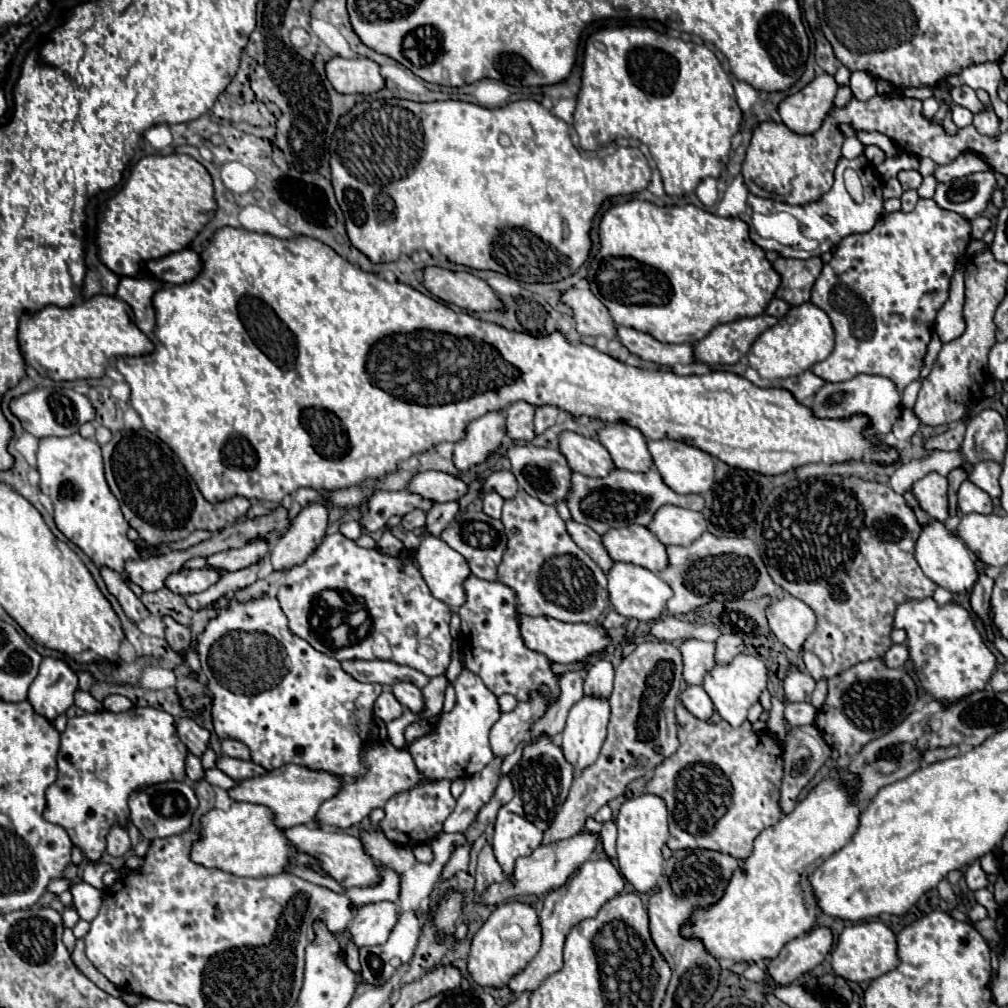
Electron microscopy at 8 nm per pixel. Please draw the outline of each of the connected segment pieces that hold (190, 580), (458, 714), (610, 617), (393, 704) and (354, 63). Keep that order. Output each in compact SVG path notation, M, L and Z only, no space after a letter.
M211 568L181 570L181 572L175 572L173 576L169 576L165 580L165 586L177 594L195 594L195 592L207 590L209 586L219 582L219 578L221 578L219 572L211 570Z
M463 670L455 680L457 704L451 712L443 714L437 726L429 736L423 736L408 745L417 769L427 778L433 780L455 780L455 778L469 778L481 768L485 768L493 760L493 752L489 748L489 730L499 720L499 704L497 696L473 676L473 672Z
M613 608L609 610L609 614L605 616L605 622L603 622L603 626L605 628L619 628L619 626L623 626L627 622L627 618L625 616L621 616L621 614L617 614Z
M383 690L379 694L379 698L375 700L373 713L387 724L387 722L391 722L403 714L403 706L397 702L397 698L393 696L391 690Z
M333 58L325 66L327 78L341 94L373 94L385 86L379 66L369 58Z

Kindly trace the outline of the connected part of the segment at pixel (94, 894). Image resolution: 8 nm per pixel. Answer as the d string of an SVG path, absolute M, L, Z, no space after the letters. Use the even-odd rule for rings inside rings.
M75 882L71 886L71 894L73 894L73 902L81 920L91 922L101 908L101 892L85 882Z

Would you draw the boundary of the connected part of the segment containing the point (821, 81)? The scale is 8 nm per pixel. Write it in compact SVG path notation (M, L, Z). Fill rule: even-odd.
M815 76L815 80L799 94L793 94L779 104L779 116L783 124L795 134L817 132L833 108L837 88L839 86L833 76Z

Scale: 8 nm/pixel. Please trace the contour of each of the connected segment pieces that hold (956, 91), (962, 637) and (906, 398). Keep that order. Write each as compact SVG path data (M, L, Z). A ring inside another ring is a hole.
M957 86L957 88L951 88L951 100L959 106L965 106L969 108L973 114L977 112L983 112L985 108L989 108L987 104L979 102L979 98L975 96L975 90L969 88L969 86Z
M933 598L909 600L897 608L895 628L907 632L909 656L915 664L921 686L937 700L945 700L945 704L975 690L983 690L985 682L997 668L995 656L985 646L969 612L959 604L939 606Z
M915 380L915 382L911 382L911 384L903 390L903 406L905 406L905 408L913 408L915 400L917 400L919 388L921 388L921 380Z

